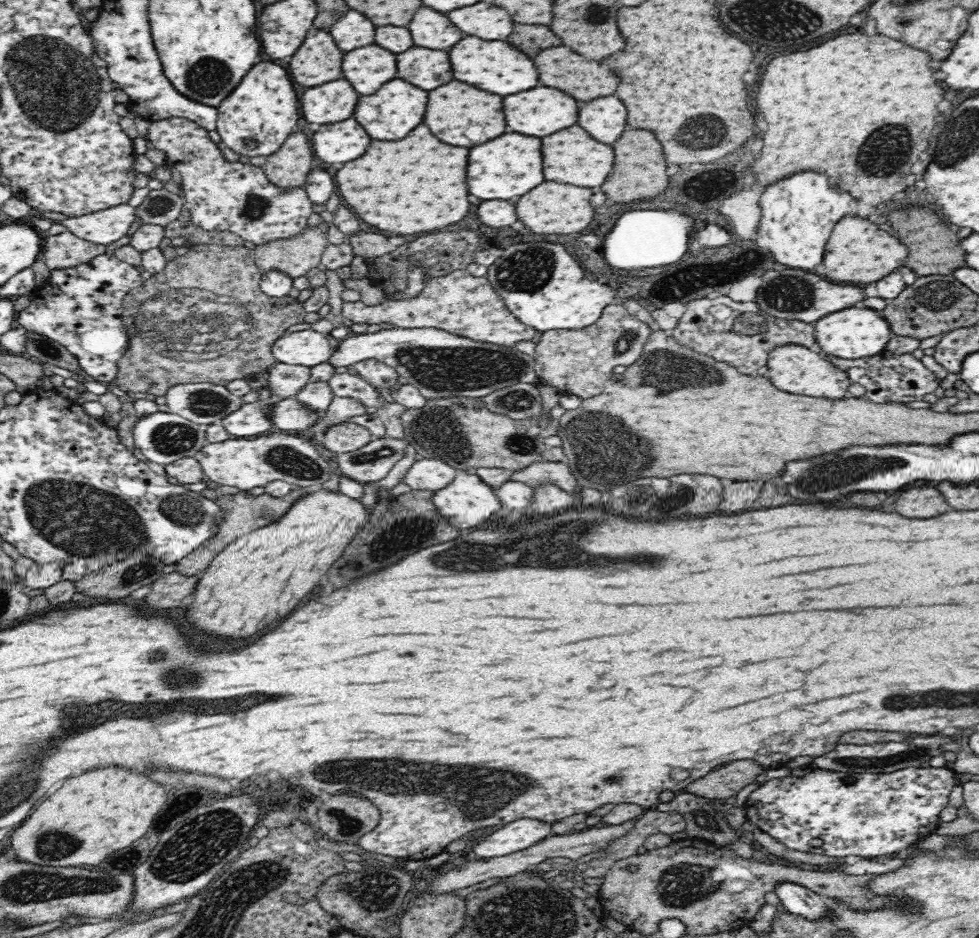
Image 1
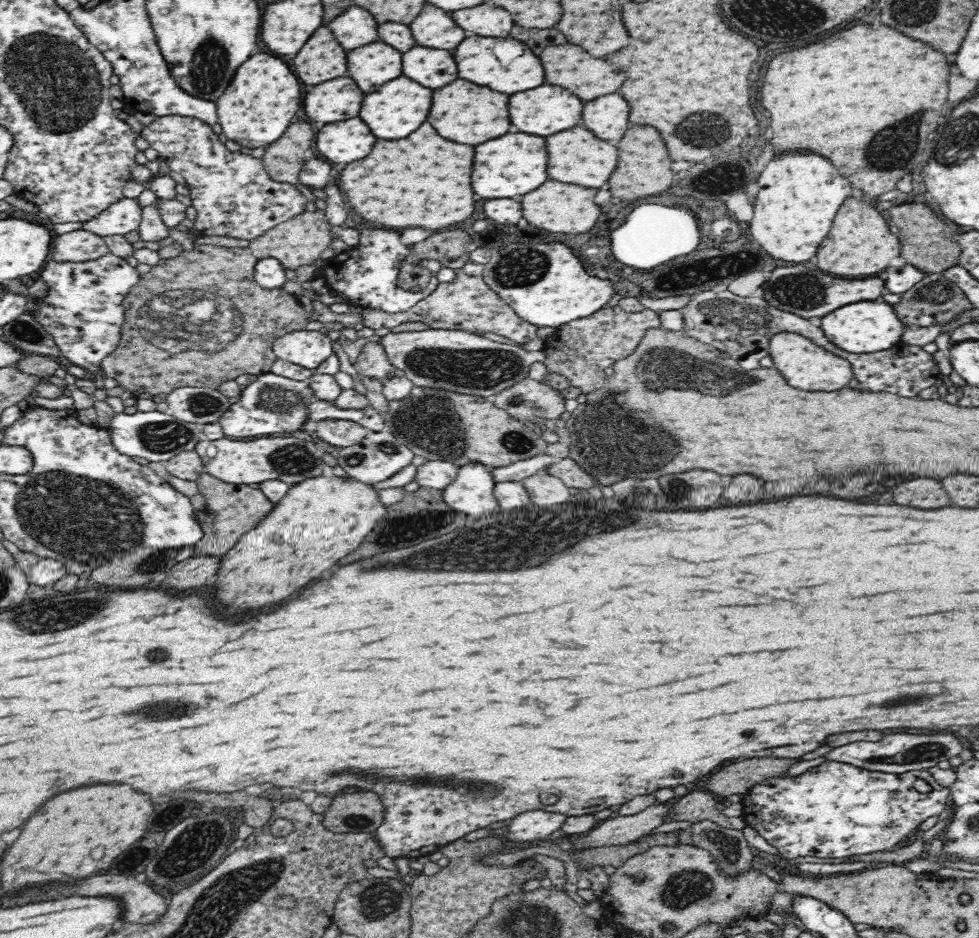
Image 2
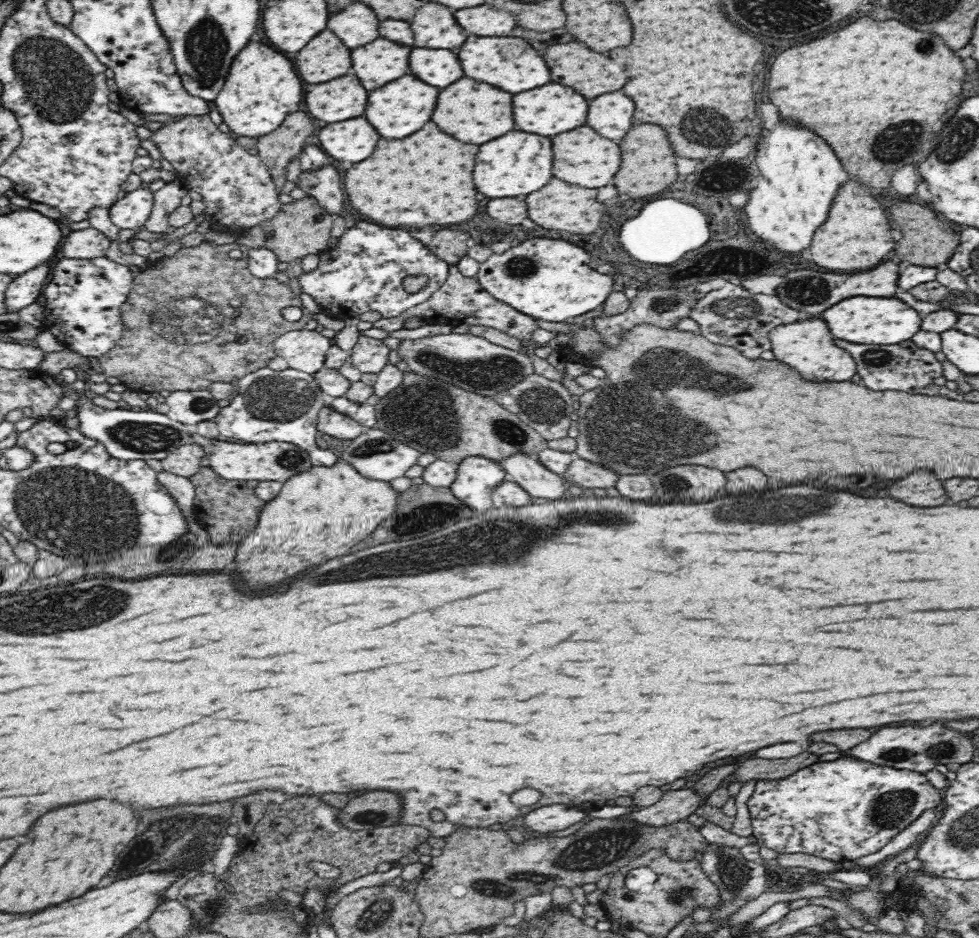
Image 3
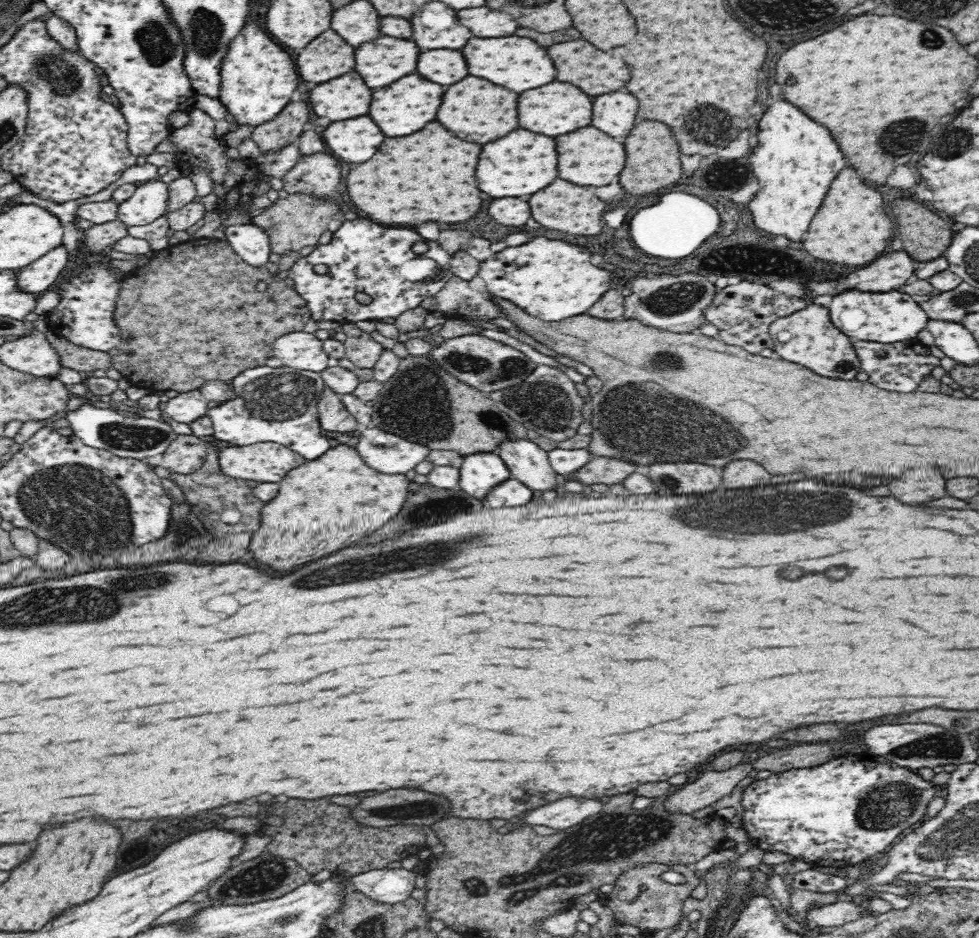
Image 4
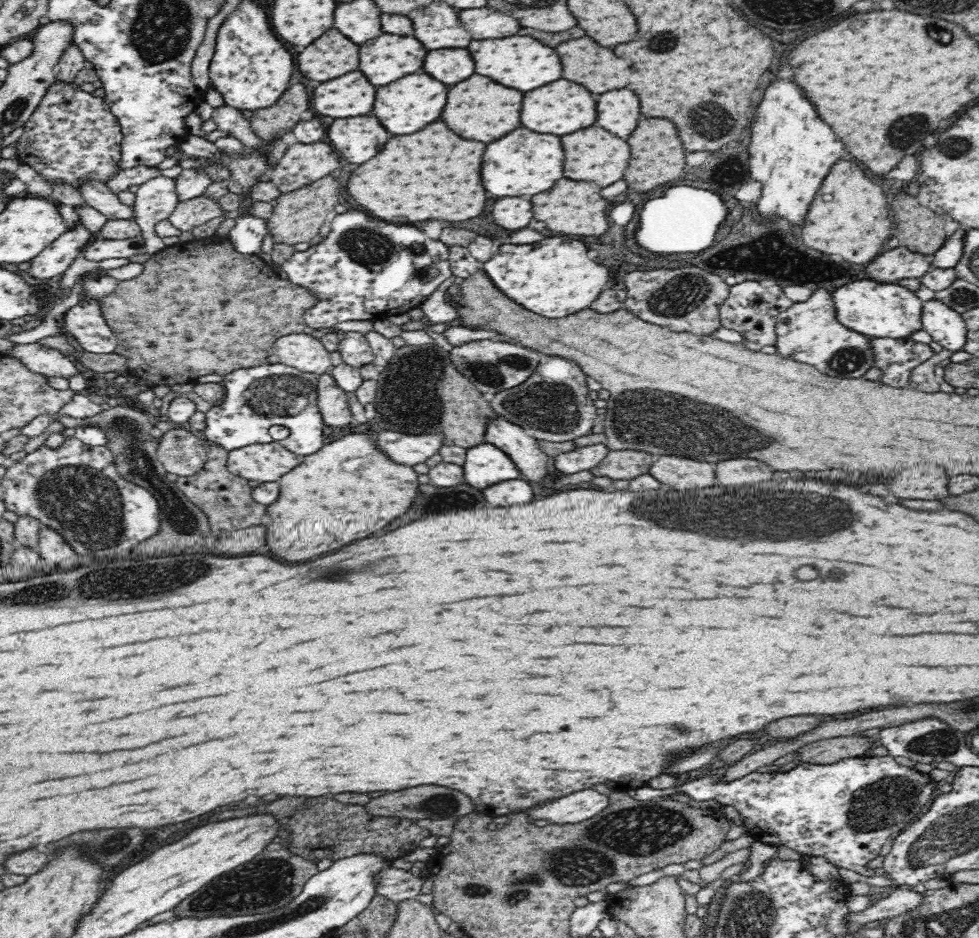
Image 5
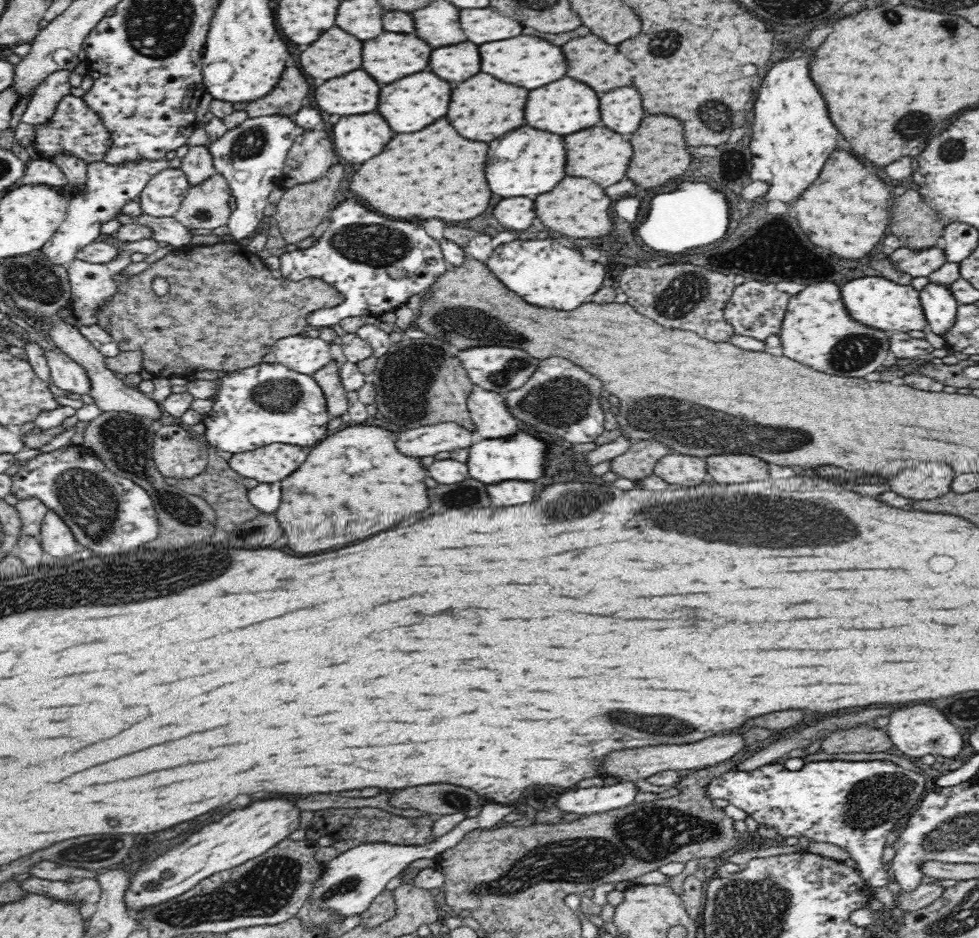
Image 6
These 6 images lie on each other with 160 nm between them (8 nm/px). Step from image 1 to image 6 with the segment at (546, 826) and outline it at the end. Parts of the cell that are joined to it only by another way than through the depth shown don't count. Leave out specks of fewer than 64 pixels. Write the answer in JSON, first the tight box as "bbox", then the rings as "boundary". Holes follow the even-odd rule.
{"bbox":[557,780,640,816],"boundary":[[[619,780],[612,786],[578,788],[578,790],[561,794],[557,807],[564,812],[576,812],[584,816],[603,813],[634,803],[638,792],[640,791],[635,781]]]}

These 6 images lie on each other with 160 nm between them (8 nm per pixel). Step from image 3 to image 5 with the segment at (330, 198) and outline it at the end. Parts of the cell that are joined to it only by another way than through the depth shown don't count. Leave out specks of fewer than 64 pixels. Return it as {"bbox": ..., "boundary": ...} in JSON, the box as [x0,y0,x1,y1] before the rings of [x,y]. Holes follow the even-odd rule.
{"bbox":[268,141,340,193],"boundary":[[[324,141],[293,143],[268,175],[281,193],[303,188],[340,169],[340,158],[334,148]]]}

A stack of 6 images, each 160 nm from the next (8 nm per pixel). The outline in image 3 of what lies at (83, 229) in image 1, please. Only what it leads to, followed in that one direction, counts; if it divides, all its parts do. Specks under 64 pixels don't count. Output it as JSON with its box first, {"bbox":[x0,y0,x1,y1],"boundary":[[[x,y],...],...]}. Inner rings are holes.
{"bbox":[110,186,154,228],"boundary":[[[143,186],[126,193],[122,200],[112,205],[110,218],[118,228],[138,228],[150,218],[152,208],[154,208],[154,192],[148,186]]]}

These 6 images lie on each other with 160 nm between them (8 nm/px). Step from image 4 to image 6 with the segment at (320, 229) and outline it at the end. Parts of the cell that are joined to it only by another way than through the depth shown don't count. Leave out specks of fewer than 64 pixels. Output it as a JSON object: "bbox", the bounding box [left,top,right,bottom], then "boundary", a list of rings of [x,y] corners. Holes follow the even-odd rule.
{"bbox":[273,164,344,244],"boundary":[[[334,164],[327,170],[327,174],[310,184],[298,184],[293,188],[286,189],[284,196],[276,204],[276,214],[273,222],[276,222],[280,233],[283,235],[287,244],[296,244],[312,235],[314,228],[322,222],[324,216],[328,216],[330,204],[334,202],[336,190],[340,188],[340,182],[344,178],[344,170],[340,164]]]}

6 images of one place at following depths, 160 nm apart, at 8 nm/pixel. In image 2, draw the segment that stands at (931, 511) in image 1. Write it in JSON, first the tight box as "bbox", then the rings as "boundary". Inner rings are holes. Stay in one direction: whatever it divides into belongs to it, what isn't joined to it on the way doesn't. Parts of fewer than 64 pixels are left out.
{"bbox":[894,478,950,510],"boundary":[[[916,478],[916,480],[896,486],[894,488],[894,502],[904,504],[904,506],[922,508],[922,510],[950,506],[948,494],[940,486],[940,482],[932,480],[932,478]]]}

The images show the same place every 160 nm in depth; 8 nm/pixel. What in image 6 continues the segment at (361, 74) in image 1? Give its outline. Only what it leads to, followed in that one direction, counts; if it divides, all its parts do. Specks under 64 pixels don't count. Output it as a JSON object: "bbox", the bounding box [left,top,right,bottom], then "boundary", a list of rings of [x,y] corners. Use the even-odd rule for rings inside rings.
{"bbox":[362,32,432,82],"boundary":[[[382,32],[378,38],[364,42],[362,50],[362,68],[376,80],[376,82],[396,82],[404,76],[410,76],[414,72],[422,72],[428,68],[432,48],[422,42],[416,34],[398,34],[398,32]]]}

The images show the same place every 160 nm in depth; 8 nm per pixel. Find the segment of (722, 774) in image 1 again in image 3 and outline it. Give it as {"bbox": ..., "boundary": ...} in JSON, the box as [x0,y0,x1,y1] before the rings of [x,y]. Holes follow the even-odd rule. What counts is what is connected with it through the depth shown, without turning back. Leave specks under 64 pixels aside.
{"bbox":[731,752,818,782],"boundary":[[[802,752],[794,758],[780,758],[780,760],[764,760],[764,758],[754,758],[744,762],[742,766],[734,769],[731,782],[749,782],[756,778],[759,780],[781,779],[818,762],[818,756],[812,752]]]}

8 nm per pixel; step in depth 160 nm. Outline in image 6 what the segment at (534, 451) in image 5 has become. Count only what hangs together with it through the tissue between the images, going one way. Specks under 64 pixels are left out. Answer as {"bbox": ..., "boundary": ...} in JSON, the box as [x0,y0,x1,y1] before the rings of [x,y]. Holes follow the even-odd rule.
{"bbox":[466,385,518,439],"boundary":[[[474,385],[466,398],[466,408],[479,439],[504,438],[518,430],[518,419],[507,408],[500,393]]]}

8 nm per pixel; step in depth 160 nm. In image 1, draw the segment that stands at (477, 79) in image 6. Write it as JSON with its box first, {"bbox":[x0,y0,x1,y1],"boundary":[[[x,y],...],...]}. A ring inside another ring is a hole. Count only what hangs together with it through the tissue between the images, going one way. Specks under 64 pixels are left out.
{"bbox":[424,80,506,146],"boundary":[[[452,80],[446,86],[430,90],[430,100],[426,108],[424,124],[430,126],[432,134],[452,146],[478,146],[498,134],[506,132],[506,122],[502,114],[502,98],[498,94],[486,94],[486,90],[478,90],[474,86],[466,86],[464,82]]]}

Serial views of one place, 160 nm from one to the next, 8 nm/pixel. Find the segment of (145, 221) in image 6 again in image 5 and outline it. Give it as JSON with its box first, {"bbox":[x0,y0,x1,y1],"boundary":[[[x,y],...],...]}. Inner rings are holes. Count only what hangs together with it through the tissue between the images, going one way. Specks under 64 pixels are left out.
{"bbox":[78,179,135,220],"boundary":[[[87,179],[78,187],[85,205],[93,207],[110,220],[135,220],[134,208],[120,203],[116,193],[112,193],[100,181]]]}

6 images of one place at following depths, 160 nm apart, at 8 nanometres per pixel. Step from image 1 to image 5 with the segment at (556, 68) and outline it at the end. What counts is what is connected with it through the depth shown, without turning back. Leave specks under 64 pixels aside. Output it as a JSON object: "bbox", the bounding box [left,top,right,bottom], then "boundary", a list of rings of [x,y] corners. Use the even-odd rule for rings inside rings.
{"bbox":[556,36,630,94],"boundary":[[[584,36],[584,38],[576,38],[576,40],[570,40],[570,42],[564,42],[560,46],[556,46],[556,52],[562,60],[562,66],[564,66],[564,74],[562,78],[566,80],[572,80],[572,82],[578,82],[578,84],[584,84],[590,92],[596,92],[596,94],[602,94],[602,92],[608,92],[608,90],[614,90],[614,88],[622,88],[628,84],[628,80],[618,80],[614,78],[614,74],[620,70],[630,70],[626,66],[626,62],[622,58],[618,58],[610,48],[604,48],[604,46],[598,46],[598,42],[594,42],[592,38]]]}

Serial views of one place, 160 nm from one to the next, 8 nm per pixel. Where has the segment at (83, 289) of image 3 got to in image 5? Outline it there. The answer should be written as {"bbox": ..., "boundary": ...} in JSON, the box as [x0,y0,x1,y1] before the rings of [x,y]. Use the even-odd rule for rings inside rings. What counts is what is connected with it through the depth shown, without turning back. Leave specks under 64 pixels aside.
{"bbox":[66,301,118,354],"boundary":[[[79,301],[77,306],[66,312],[66,332],[74,334],[85,351],[96,354],[115,352],[118,339],[106,324],[98,301]]]}

